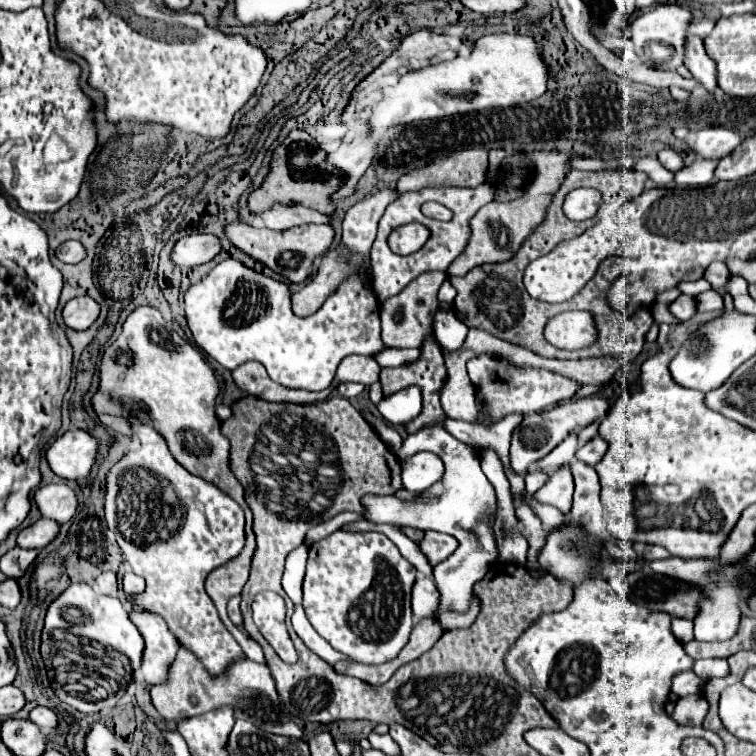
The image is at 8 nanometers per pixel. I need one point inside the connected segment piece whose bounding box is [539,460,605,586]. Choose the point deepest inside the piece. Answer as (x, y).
(567, 552)

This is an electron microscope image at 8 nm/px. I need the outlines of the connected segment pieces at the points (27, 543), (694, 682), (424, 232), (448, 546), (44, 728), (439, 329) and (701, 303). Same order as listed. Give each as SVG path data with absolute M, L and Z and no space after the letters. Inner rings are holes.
M41 518L29 528L21 530L17 536L17 546L21 548L45 548L51 540L57 538L59 534L59 524L49 518Z
M681 672L673 678L673 694L683 698L689 694L697 694L703 688L703 680L695 672Z
M411 223L396 228L388 238L389 247L395 254L407 256L419 250L421 244L427 242L430 231L420 223Z
M429 530L429 532L425 532L425 538L421 540L419 548L429 558L429 562L435 566L437 562L445 560L449 554L455 552L455 538Z
M37 706L35 710L31 710L29 718L31 718L31 722L35 722L37 726L41 726L41 731L50 741L56 741L55 739L58 736L57 726L59 724L59 718L57 718L57 714L55 714L51 708Z
M449 310L437 312L437 316L435 316L435 336L445 348L455 350L461 344L461 340L465 340L465 334L467 334L467 326L463 322L459 322L453 316L453 312L449 312Z
M707 290L697 296L697 310L699 312L719 312L723 307L724 299L715 290Z

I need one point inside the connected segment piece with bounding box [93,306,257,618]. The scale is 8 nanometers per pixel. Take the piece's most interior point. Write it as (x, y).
(152, 374)

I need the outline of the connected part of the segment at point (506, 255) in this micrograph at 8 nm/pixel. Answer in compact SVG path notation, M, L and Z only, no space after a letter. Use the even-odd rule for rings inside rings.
M535 150L529 154L537 164L537 178L523 190L523 196L517 198L517 202L491 202L485 204L475 218L469 220L471 236L467 240L465 250L453 260L453 276L465 276L471 268L493 264L493 262L509 262L523 242L535 232L537 226L543 224L547 216L547 208L555 196L555 192L561 188L563 178L571 172L571 160L583 158L579 154L561 154L555 150Z

